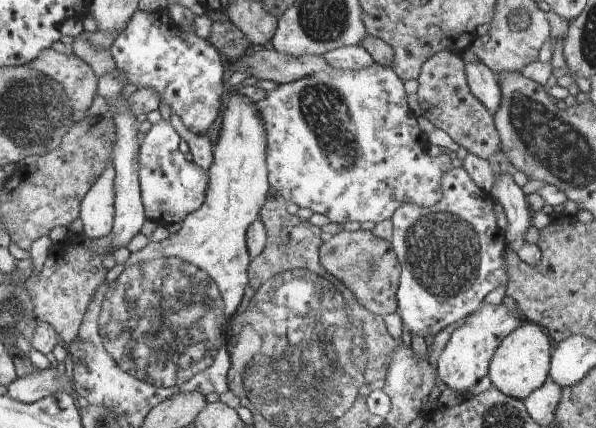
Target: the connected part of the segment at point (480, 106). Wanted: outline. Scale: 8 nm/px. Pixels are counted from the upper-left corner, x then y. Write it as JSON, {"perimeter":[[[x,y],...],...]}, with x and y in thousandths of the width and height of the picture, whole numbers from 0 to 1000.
{"perimeter":[[[737,119],[721,131],[708,154],[701,178],[701,224],[703,243],[708,248],[708,266],[733,301],[745,304],[753,318],[773,341],[780,341],[787,357],[804,362],[807,369],[819,371],[839,346],[839,318],[834,308],[829,271],[822,257],[789,213],[782,168],[779,166],[780,143],[773,126],[757,119]]]}

